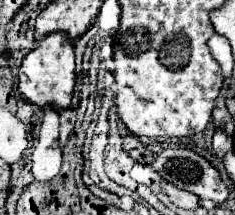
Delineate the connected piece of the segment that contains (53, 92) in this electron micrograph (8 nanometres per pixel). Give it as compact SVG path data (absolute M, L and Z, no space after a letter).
M53 33L39 41L39 47L33 49L19 67L19 93L23 101L33 103L41 109L53 107L57 111L69 109L75 87L75 61L73 61L73 45L65 39L63 33Z

